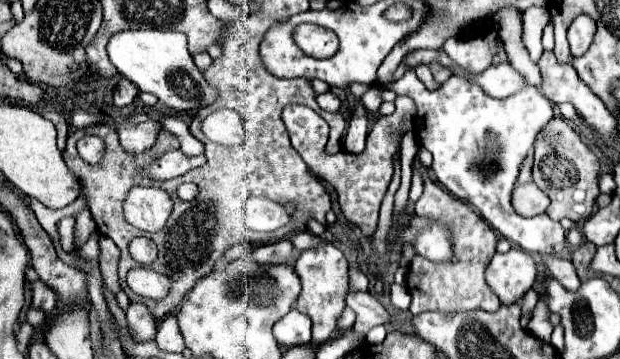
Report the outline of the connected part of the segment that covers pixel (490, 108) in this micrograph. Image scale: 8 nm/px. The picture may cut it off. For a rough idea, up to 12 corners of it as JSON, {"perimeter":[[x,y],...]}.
{"perimeter":[[414,70],[384,88],[416,102],[416,136],[450,194],[524,252],[566,232],[510,204],[552,106],[530,86],[496,100]]}

